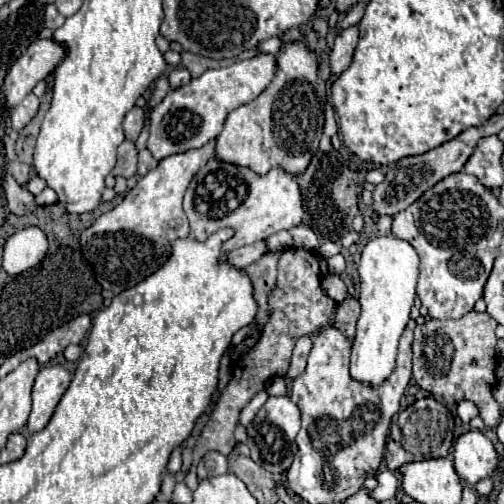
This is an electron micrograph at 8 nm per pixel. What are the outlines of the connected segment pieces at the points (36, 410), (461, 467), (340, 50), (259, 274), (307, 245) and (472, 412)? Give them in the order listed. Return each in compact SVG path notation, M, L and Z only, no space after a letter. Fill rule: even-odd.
M50 364L40 370L32 388L32 414L26 424L32 434L40 432L50 422L62 394L70 386L70 380L72 374L60 364Z
M470 430L456 440L452 448L452 460L458 476L470 486L494 476L500 464L500 456L492 440L480 430Z
M356 26L342 30L336 36L332 52L330 52L330 68L332 68L334 76L340 76L352 64L356 44L358 44L358 28Z
M268 252L268 254L264 254L264 258L254 262L252 266L244 268L248 272L248 276L252 278L252 282L254 282L254 298L258 302L258 316L256 316L258 326L262 326L268 320L266 318L268 294L276 288L278 260L280 260L280 252Z
M294 226L290 230L290 234L294 238L294 246L296 248L304 248L308 252L318 252L320 240L318 240L318 236L310 228L306 228L306 226Z
M460 402L458 406L458 416L462 418L462 422L470 422L472 418L478 416L478 408L472 402Z

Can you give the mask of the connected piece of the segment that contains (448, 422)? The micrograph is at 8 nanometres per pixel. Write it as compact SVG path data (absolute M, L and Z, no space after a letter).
M430 396L420 398L398 414L398 420L390 430L390 440L386 444L388 470L398 470L402 464L418 460L446 458L450 454L452 440L454 440L454 416L448 412L448 408Z

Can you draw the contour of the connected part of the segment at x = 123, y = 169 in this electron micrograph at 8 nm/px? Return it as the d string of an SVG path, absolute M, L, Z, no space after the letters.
M124 140L118 148L118 164L112 170L114 176L124 176L124 178L132 178L136 176L136 148L134 142Z

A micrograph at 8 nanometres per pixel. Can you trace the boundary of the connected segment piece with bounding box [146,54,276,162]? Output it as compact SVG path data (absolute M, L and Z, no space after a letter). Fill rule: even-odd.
M258 54L256 58L236 62L228 68L206 70L202 76L192 78L186 86L170 90L150 114L152 122L146 148L158 162L172 154L180 154L192 148L202 148L208 140L220 134L222 124L232 110L260 96L260 92L270 84L274 72L276 72L276 56Z

